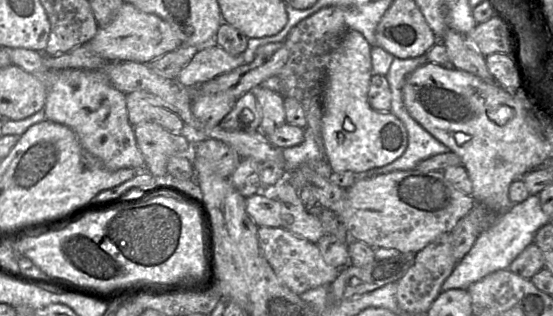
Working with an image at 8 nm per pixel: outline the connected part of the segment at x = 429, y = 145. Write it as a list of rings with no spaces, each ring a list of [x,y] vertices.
[[[407,110],[395,115],[405,126],[408,144],[404,153],[395,161],[382,167],[372,168],[362,173],[355,173],[358,177],[370,177],[385,174],[394,170],[415,169],[417,164],[431,156],[449,152],[449,148],[433,137],[424,129]]]

